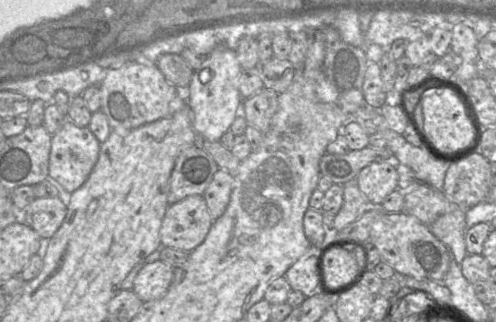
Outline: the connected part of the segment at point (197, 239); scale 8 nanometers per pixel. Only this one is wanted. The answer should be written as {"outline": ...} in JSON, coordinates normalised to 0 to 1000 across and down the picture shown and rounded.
{"outline":[[[409,606],[339,640],[323,705],[327,767],[385,783],[415,739],[429,693]]]}

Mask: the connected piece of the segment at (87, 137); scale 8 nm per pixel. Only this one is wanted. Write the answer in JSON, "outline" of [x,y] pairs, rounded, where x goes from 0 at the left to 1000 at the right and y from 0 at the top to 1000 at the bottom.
{"outline":[[[133,370],[123,398],[105,419],[99,494],[99,556],[117,575],[131,606],[159,587],[188,528],[204,444],[177,394],[161,394]]]}

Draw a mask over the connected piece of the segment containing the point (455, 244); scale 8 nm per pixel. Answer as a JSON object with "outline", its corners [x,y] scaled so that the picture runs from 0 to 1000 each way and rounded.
{"outline":[[[927,646],[893,665],[865,702],[871,727],[903,767],[925,823],[944,789],[938,761],[938,658],[938,649]]]}

